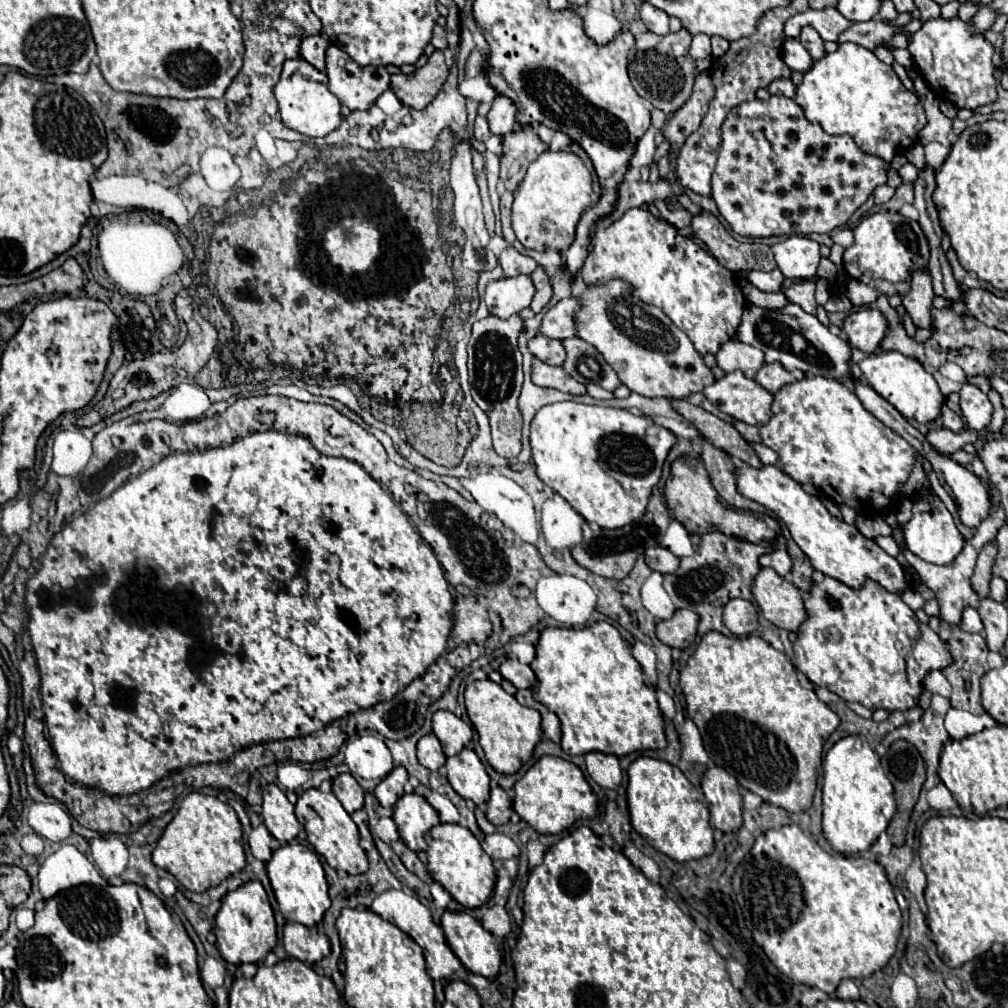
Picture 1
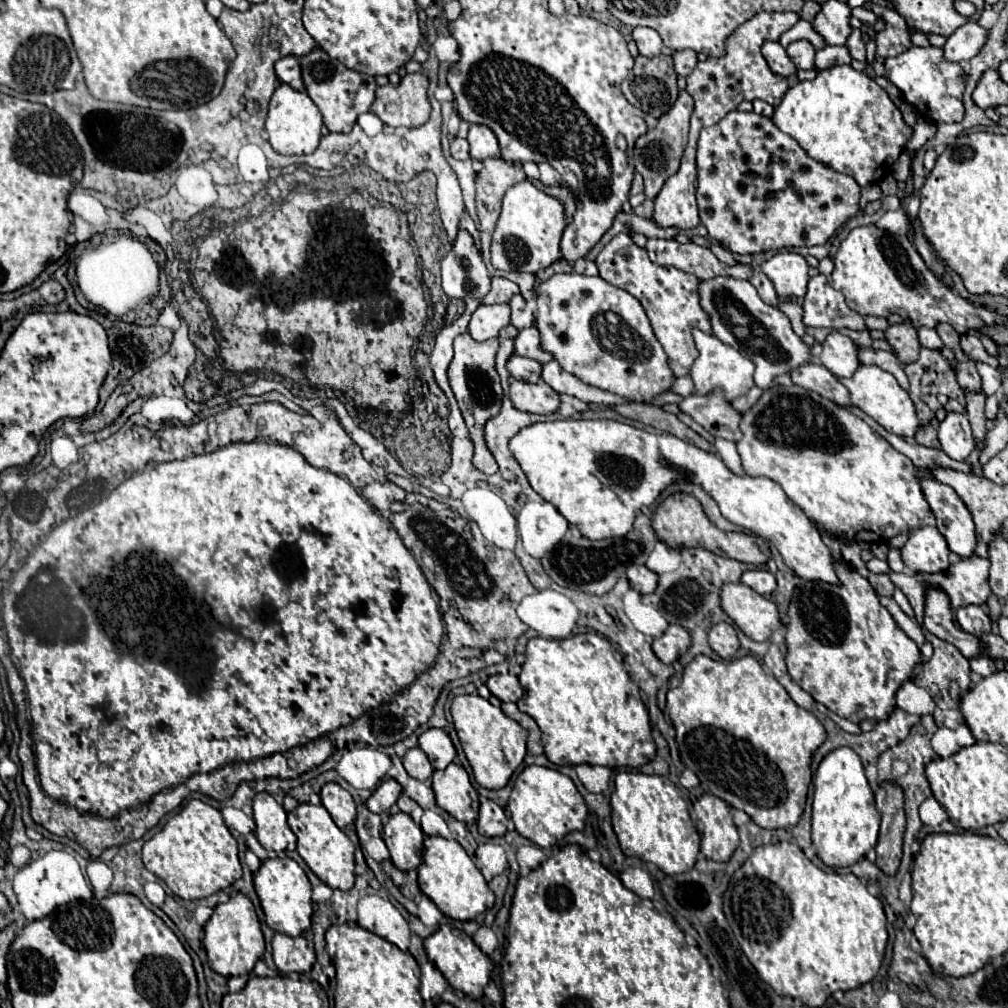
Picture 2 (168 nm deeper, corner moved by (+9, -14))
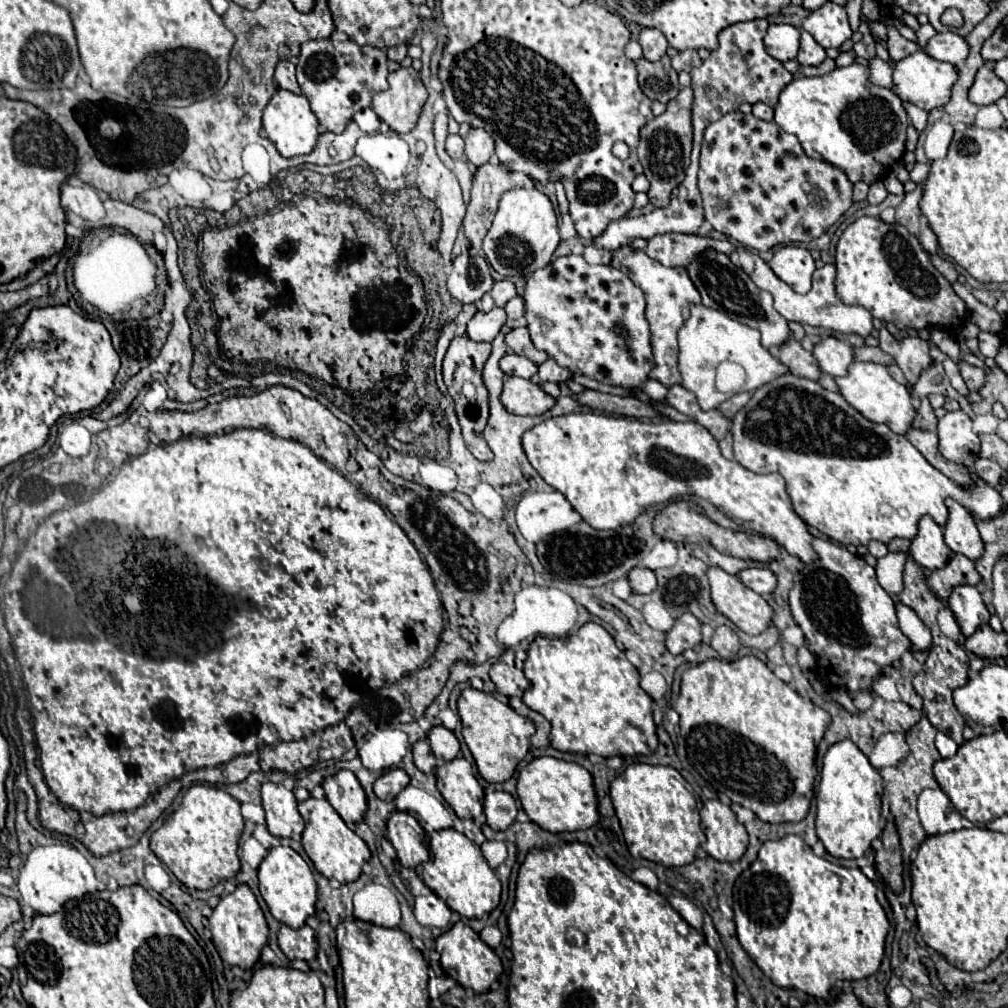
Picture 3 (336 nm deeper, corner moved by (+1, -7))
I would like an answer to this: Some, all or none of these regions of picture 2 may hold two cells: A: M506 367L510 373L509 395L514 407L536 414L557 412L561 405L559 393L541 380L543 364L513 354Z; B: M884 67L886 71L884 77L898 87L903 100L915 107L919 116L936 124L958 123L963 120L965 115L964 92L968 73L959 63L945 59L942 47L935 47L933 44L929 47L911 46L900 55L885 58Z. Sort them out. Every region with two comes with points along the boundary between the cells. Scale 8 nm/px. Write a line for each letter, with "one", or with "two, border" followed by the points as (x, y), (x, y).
A: two, border (511, 379), (514, 377), (527, 382), (537, 382), (540, 380)
B: one

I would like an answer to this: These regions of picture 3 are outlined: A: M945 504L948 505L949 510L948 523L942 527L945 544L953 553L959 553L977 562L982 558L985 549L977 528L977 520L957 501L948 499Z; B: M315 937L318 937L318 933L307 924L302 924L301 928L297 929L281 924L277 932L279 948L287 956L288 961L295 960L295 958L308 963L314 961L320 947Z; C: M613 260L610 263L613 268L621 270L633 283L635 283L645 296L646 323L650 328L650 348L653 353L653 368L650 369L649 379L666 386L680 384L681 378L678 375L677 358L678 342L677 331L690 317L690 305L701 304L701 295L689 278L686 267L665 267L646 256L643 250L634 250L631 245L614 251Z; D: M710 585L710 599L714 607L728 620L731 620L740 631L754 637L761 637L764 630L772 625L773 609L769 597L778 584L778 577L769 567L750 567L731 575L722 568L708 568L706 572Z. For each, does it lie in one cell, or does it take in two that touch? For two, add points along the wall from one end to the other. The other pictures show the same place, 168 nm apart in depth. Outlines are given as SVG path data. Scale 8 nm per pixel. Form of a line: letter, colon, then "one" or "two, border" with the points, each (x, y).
A: one
B: one
C: one
D: two, border (738, 575), (737, 577), (747, 587), (767, 598)

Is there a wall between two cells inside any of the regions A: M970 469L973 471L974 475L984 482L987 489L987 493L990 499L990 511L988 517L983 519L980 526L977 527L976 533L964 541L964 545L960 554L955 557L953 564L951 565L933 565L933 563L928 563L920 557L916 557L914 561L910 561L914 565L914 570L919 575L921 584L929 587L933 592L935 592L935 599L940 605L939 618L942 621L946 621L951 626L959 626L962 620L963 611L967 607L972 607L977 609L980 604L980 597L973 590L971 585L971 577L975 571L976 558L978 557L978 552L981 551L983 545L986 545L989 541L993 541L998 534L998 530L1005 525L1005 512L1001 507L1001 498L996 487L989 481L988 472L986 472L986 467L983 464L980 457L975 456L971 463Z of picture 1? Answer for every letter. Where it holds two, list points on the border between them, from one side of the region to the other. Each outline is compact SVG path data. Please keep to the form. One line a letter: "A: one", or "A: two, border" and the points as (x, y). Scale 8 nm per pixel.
A: one

